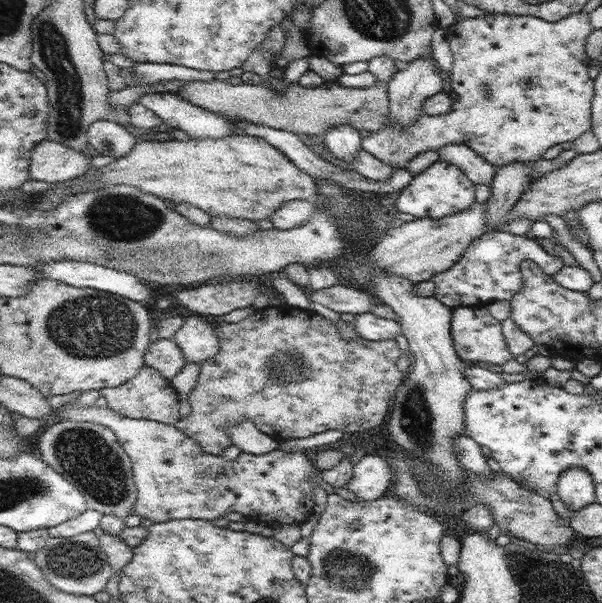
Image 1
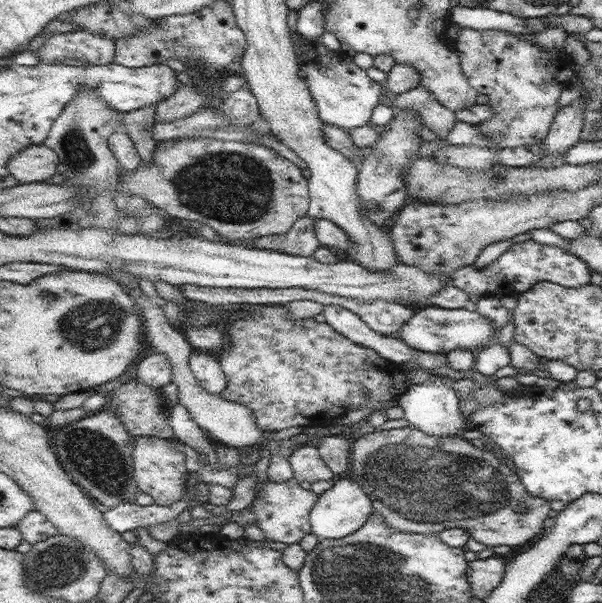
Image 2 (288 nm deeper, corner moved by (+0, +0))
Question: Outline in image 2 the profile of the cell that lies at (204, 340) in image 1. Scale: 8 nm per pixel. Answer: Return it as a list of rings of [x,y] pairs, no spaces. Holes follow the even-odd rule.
[[[207,348],[205,352],[197,352],[197,350],[191,352],[189,368],[195,374],[197,382],[203,386],[203,390],[207,390],[209,394],[221,394],[225,390],[227,382],[221,364],[211,352],[207,352]]]

